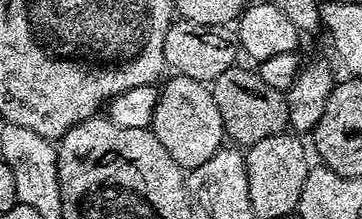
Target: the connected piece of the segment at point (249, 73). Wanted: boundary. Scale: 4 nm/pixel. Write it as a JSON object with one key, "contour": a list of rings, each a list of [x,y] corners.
{"contour":[[[237,63],[222,71],[222,75],[211,82],[210,88],[222,115],[225,134],[231,140],[233,137],[237,146],[247,147],[258,143],[258,139],[273,137],[275,133],[283,133],[289,128],[288,98],[281,90],[270,87],[255,68],[243,69],[242,65]]]}

